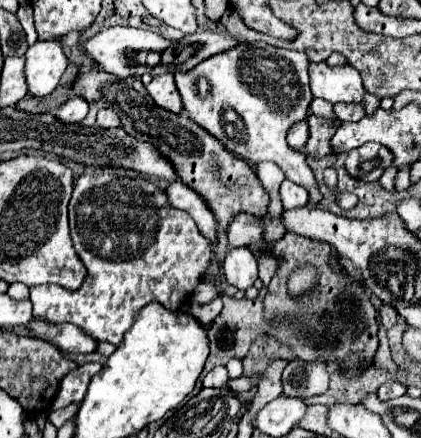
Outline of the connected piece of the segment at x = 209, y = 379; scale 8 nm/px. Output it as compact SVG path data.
M216 366L208 372L203 380L203 387L207 388L221 388L229 382L230 378L227 376L227 369L224 366Z

